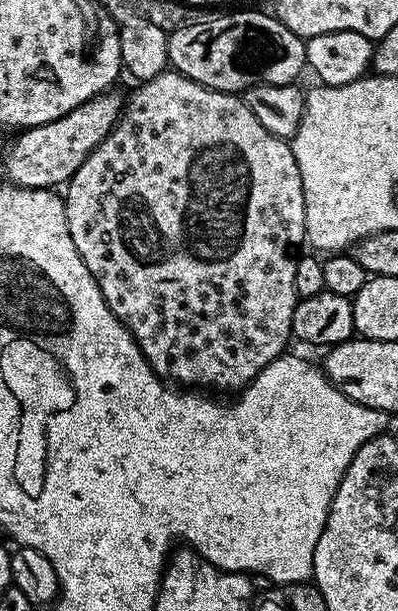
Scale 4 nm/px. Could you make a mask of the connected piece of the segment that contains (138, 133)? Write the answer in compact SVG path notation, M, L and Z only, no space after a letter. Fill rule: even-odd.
M174 70L157 74L157 78L153 78L152 80L144 80L136 88L139 89L132 94L131 100L129 96L123 109L123 114L119 117L119 122L116 124L114 130L100 142L97 150L93 150L93 154L89 154L89 158L85 158L85 162L77 170L77 174L73 174L73 178L67 181L65 185L65 203L67 205L69 234L73 238L73 246L77 246L77 254L81 254L81 258L85 262L89 274L93 274L93 278L97 282L97 286L101 290L101 294L105 298L109 310L113 310L115 317L129 329L132 338L134 338L141 350L141 354L146 358L149 366L157 375L163 377L164 381L174 382L179 386L194 386L199 390L214 390L216 393L231 392L230 394L238 394L251 385L253 378L257 378L257 374L261 374L261 370L265 370L265 366L269 366L269 362L273 362L278 356L284 355L286 348L283 347L286 346L287 340L290 341L292 339L291 323L293 322L293 310L295 309L295 301L297 299L293 290L293 281L295 281L297 275L297 262L299 261L301 252L299 247L304 247L307 238L305 198L303 197L301 174L297 170L295 155L288 141L281 139L279 136L269 134L269 130L265 130L265 126L261 126L261 122L257 122L257 118L253 118L253 110L249 110L249 106L245 106L245 102L238 95L230 92L218 92L212 88L207 88L204 84L193 82L188 76Z

